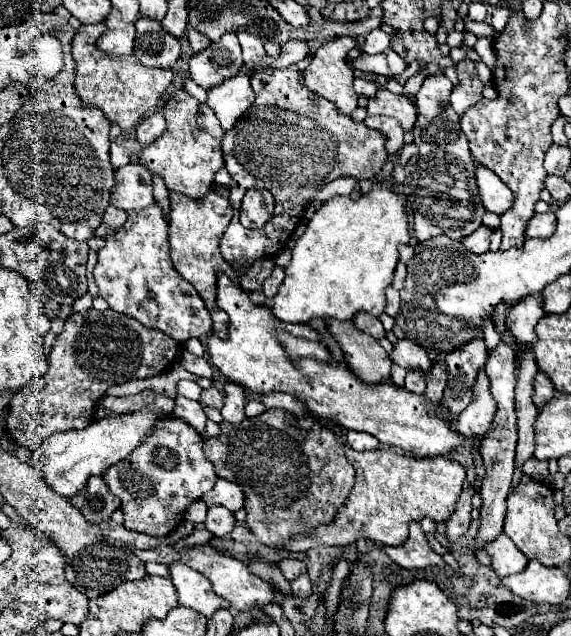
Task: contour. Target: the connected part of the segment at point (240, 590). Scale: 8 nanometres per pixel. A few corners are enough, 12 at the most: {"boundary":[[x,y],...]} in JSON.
{"boundary":[[209,545],[137,551],[203,573],[233,613],[275,603],[277,589]]}

